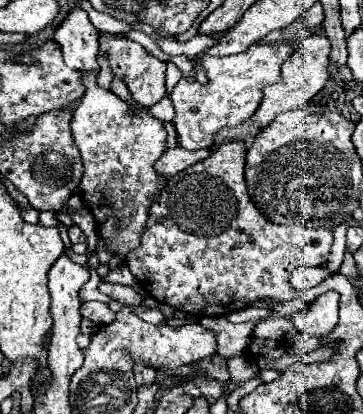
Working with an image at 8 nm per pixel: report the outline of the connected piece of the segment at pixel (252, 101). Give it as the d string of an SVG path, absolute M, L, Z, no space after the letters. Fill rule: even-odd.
M300 18L298 22L286 26L282 32L284 32L284 40L260 42L242 54L204 57L203 66L208 80L210 80L206 86L198 84L198 82L188 82L186 78L182 78L174 86L170 98L176 108L174 126L178 132L180 146L184 146L186 150L210 148L212 136L220 128L238 126L240 122L248 120L256 112L256 108L260 106L260 102L264 98L264 88L280 82L280 66L294 52L294 46L304 32L304 20Z

